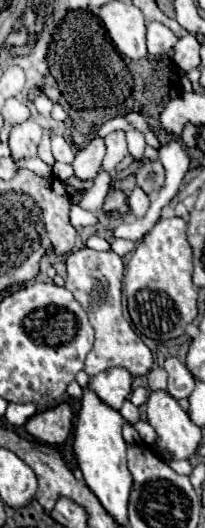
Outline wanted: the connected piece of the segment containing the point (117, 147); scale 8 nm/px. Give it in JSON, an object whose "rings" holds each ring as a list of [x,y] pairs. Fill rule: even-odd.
{"rings":[[[122,130],[110,132],[104,138],[104,142],[106,142],[106,156],[104,156],[104,162],[102,162],[102,170],[114,178],[116,176],[116,166],[129,153],[127,142],[124,140],[124,132]]]}

